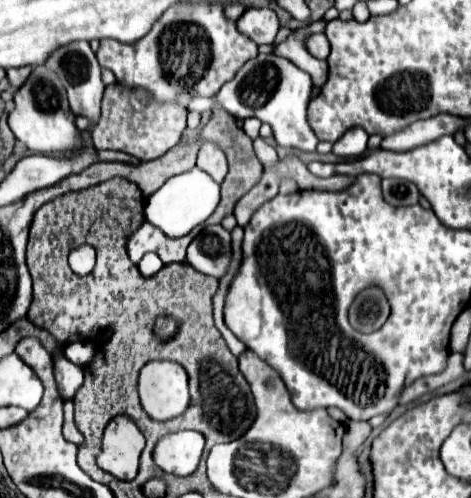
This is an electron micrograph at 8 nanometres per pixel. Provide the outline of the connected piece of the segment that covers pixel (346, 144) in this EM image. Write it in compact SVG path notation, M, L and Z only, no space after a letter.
M350 128L340 140L334 142L332 154L342 158L358 158L366 152L368 134L362 128Z

